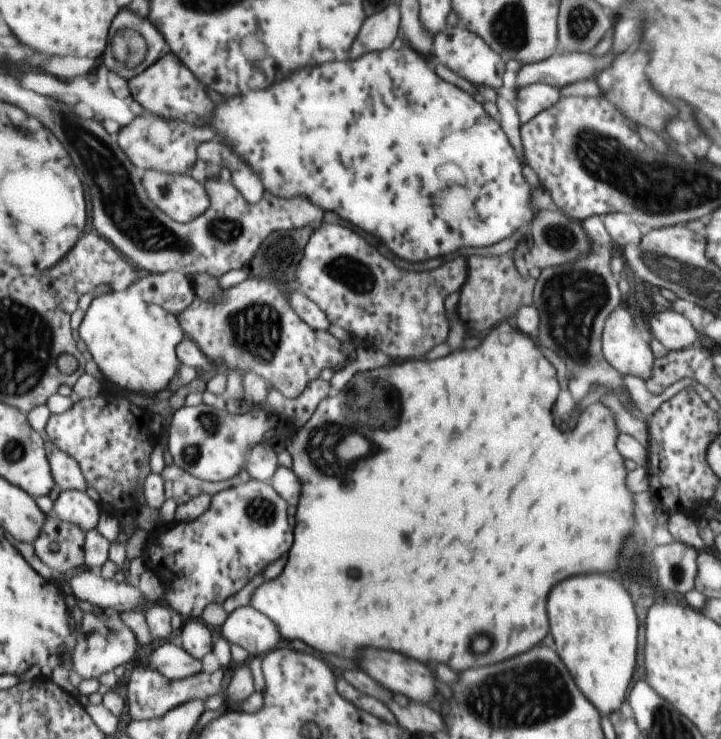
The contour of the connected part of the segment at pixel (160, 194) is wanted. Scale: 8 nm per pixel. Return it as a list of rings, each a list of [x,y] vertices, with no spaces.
[[[155,169],[144,173],[143,186],[149,198],[171,220],[187,224],[209,210],[212,200],[206,185],[190,174],[167,174]]]

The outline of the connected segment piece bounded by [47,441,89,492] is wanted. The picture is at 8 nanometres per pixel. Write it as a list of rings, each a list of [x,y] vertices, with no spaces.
[[[55,442],[47,444],[49,462],[52,465],[52,473],[55,482],[61,486],[62,490],[78,490],[85,492],[88,480],[79,468],[77,460],[65,450],[61,450]]]

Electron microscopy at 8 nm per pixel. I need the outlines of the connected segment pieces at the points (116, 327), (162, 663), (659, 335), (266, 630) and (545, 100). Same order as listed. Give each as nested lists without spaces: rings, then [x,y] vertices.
[[[110,292],[95,297],[85,312],[79,326],[83,345],[90,351],[92,358],[103,370],[103,376],[123,390],[131,390],[149,397],[163,397],[173,380],[180,375],[181,360],[177,347],[186,334],[180,320],[161,305],[148,302],[133,302],[127,292]]]
[[[169,641],[152,650],[144,662],[151,668],[160,669],[173,680],[203,672],[203,662],[193,658],[183,647],[179,648]]]
[[[656,310],[649,316],[651,336],[668,351],[686,350],[699,340],[699,333],[685,318],[672,310]]]
[[[250,605],[232,610],[221,626],[222,638],[253,655],[267,654],[283,643],[273,620]]]
[[[529,84],[515,93],[513,104],[520,124],[529,122],[542,110],[547,110],[559,100],[559,88],[546,84]]]

